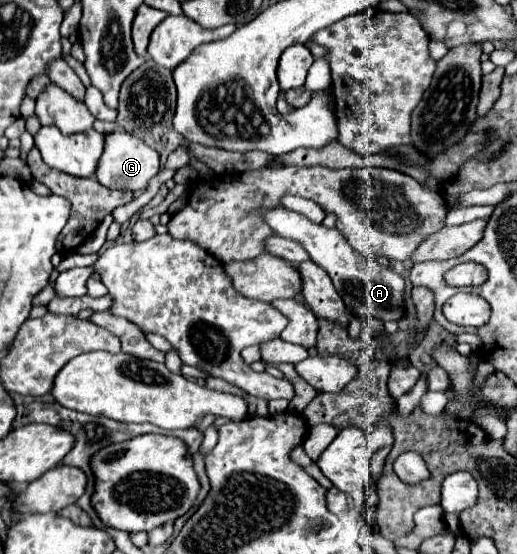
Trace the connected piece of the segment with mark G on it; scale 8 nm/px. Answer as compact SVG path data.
M113 131L105 135L105 149L103 155L97 161L95 177L101 185L109 189L131 189L131 191L143 191L147 189L149 181L159 173L161 163L159 163L159 153L149 147L145 141L125 133L125 131Z

